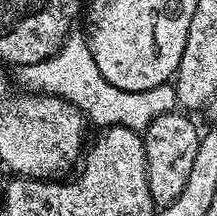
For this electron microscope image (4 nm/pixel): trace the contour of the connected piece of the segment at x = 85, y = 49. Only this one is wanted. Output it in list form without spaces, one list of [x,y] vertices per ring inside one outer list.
[[[80,32],[70,34],[68,42],[55,56],[39,64],[20,67],[16,72],[18,80],[25,85],[22,87],[39,94],[54,94],[56,98],[70,102],[97,128],[122,126],[144,132],[159,116],[172,114],[178,109],[177,91],[172,85],[156,86],[139,92],[115,88],[115,84],[108,82],[99,72],[99,64],[95,64],[89,39]]]

